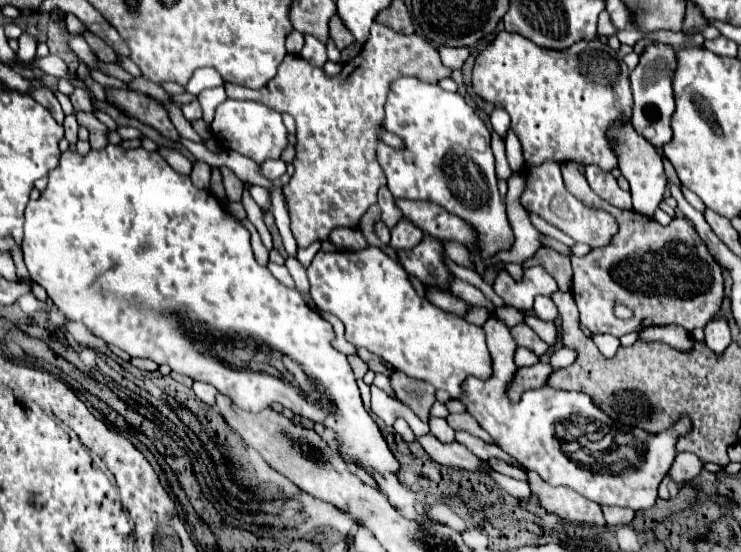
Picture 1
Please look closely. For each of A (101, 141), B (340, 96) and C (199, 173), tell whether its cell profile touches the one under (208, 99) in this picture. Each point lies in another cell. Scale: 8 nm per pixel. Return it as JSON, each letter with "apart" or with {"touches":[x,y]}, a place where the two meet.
{"A":"apart","B":{"touches":[225,91]},"C":"apart"}

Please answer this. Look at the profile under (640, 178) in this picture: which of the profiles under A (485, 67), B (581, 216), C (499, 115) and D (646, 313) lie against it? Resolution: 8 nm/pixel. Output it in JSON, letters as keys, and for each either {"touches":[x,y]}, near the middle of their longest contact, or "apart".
{"A":{"touches":[608,140]},"B":"apart","C":"apart","D":{"touches":[642,214]}}

